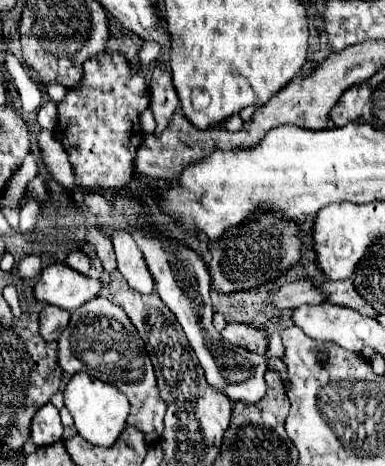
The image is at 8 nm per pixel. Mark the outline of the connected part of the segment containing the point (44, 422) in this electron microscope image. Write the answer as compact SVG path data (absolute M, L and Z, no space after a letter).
M45 404L31 422L31 440L35 446L55 444L63 438L63 424L59 420L59 410L53 404Z

